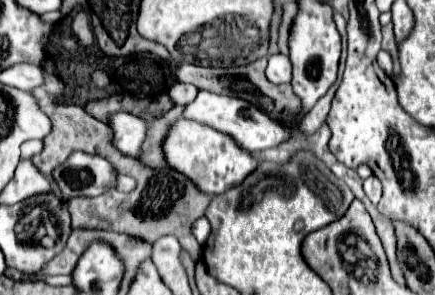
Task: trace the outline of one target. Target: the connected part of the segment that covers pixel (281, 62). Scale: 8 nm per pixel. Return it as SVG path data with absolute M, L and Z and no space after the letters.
M274 54L268 58L268 68L266 68L266 78L274 84L284 84L290 82L292 76L292 64L290 58L284 54Z

